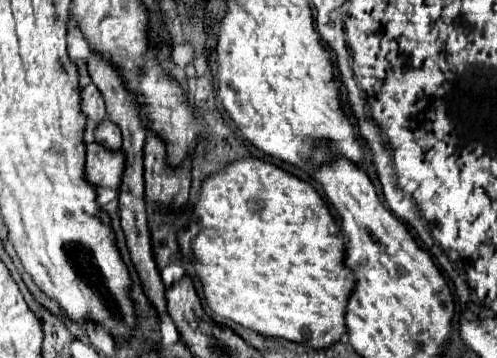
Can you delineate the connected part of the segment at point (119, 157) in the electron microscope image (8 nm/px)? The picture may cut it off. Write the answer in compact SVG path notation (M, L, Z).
M99 142L87 144L87 162L85 162L85 174L89 182L95 186L109 186L119 188L121 178L125 172L125 154L123 150L107 150Z

